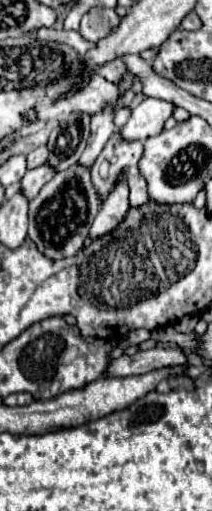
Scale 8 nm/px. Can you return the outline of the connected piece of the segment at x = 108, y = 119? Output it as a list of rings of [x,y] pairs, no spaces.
[[[105,109],[105,113],[97,113],[97,117],[91,119],[91,137],[89,137],[85,153],[81,155],[79,165],[91,169],[95,159],[99,157],[99,153],[103,151],[103,147],[107,145],[107,141],[111,139],[113,133],[115,133],[113,109]]]

